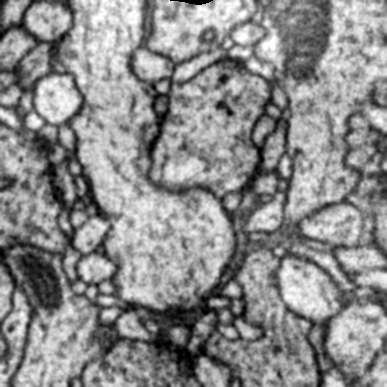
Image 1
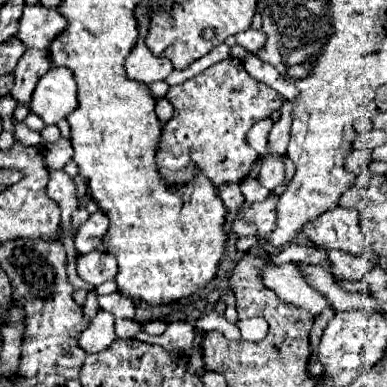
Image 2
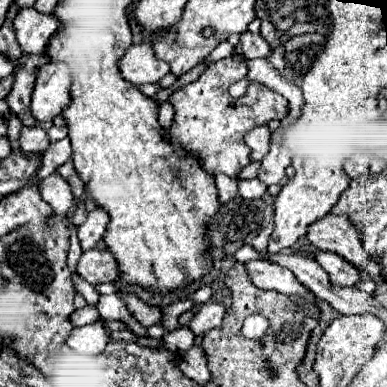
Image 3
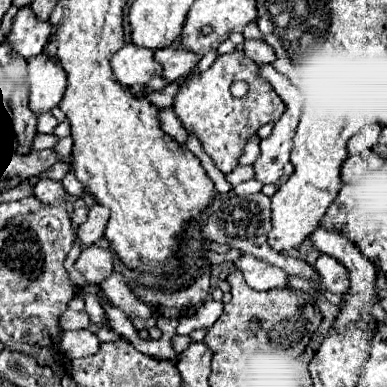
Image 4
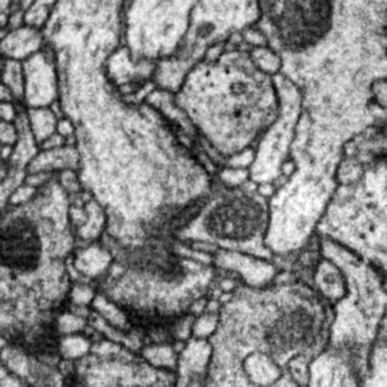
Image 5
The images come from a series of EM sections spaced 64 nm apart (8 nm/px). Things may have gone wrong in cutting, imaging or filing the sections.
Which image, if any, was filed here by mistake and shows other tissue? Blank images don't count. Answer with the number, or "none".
none

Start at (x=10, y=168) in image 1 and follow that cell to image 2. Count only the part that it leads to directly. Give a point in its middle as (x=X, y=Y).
(x=24, y=211)

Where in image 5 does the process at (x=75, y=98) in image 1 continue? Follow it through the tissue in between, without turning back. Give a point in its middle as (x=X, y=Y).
(x=40, y=72)

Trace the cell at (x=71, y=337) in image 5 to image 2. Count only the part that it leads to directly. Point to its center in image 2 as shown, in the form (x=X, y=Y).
(x=99, y=337)

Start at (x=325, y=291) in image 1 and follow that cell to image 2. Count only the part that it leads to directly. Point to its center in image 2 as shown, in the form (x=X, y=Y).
(x=288, y=280)

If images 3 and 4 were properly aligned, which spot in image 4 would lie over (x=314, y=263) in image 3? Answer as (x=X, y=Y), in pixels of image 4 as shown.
(x=314, y=263)

